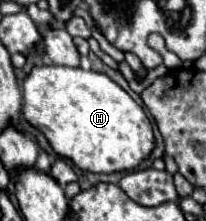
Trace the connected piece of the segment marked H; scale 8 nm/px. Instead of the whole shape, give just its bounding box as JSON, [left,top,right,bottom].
[23,65,155,173]

